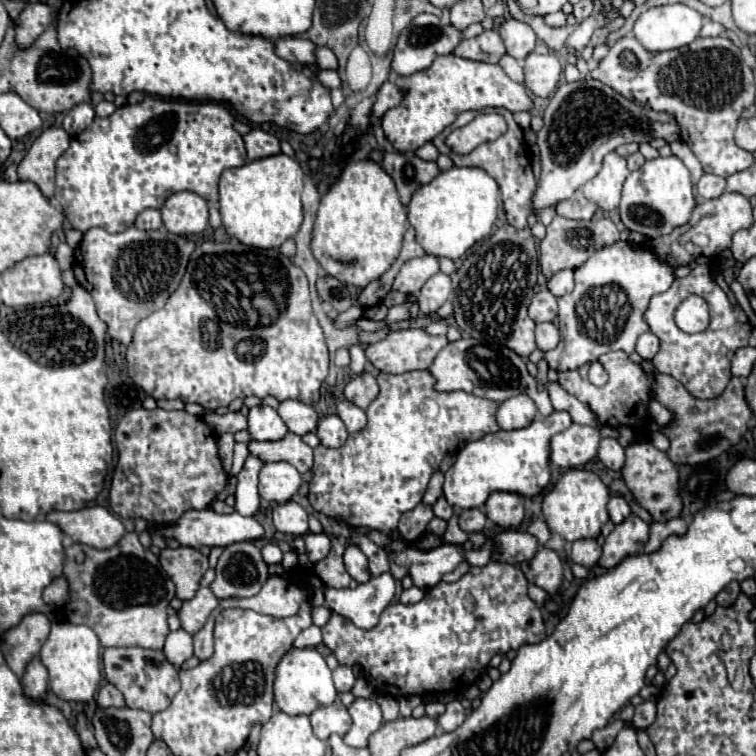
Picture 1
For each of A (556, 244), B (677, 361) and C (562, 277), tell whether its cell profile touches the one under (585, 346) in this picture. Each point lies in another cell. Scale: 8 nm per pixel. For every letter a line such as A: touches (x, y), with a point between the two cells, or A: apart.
A: touches (595, 252)
B: touches (649, 302)
C: touches (573, 288)

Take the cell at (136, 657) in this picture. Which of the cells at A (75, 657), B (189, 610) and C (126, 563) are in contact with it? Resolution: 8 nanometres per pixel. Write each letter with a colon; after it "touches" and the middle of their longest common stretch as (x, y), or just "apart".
A: touches (101, 665)
B: apart
C: touches (132, 646)

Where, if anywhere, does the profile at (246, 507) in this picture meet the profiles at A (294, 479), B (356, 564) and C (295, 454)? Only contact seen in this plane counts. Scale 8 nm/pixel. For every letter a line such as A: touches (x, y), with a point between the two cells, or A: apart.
A: touches (257, 483)
B: apart
C: touches (258, 457)

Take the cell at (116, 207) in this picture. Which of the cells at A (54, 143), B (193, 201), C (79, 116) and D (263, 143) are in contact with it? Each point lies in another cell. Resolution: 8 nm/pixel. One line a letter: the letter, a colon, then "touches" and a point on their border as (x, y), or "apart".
A: touches (55, 168)
B: touches (187, 190)
C: touches (85, 128)
D: touches (245, 148)

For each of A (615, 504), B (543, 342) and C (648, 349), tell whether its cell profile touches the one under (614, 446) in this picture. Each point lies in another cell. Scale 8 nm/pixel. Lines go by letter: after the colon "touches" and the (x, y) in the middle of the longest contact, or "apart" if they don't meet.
A: apart
B: apart
C: apart

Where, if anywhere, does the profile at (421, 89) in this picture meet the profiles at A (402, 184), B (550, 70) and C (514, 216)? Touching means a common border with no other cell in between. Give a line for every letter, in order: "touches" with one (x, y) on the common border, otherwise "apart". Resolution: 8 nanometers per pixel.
A: touches (404, 151)
B: touches (528, 91)
C: touches (504, 108)

